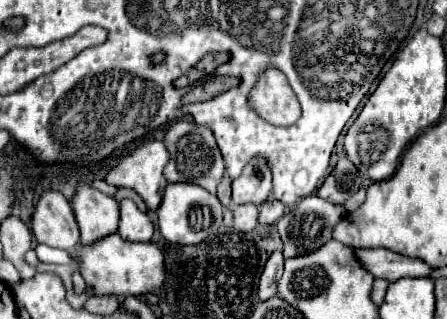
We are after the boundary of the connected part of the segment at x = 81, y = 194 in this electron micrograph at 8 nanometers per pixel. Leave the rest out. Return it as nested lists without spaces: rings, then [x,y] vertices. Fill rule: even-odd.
[[[80,183],[70,203],[80,225],[80,243],[92,245],[118,231],[120,207],[112,197],[100,193],[98,189],[92,189],[86,183]]]

